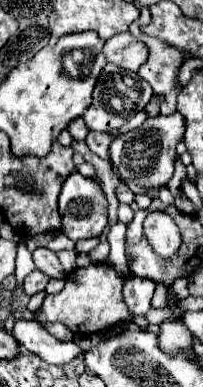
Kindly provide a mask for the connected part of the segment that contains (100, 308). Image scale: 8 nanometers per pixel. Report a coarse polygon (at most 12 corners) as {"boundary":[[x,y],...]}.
{"boundary":[[89,264],[65,278],[33,312],[93,334],[145,316],[123,304],[123,278],[109,264]]}

